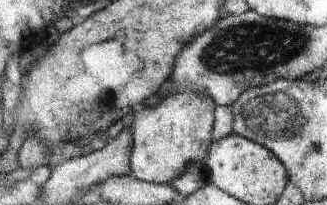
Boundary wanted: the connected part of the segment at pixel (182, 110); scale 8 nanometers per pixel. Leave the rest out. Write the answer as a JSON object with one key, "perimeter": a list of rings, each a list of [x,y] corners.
{"perimeter":[[[187,89],[169,93],[157,105],[137,111],[137,119],[133,123],[133,176],[147,182],[171,184],[194,163],[206,162],[216,142],[214,131],[218,106],[209,93]]]}

